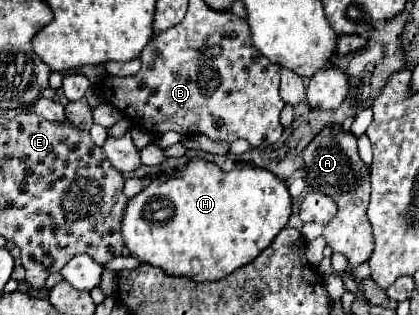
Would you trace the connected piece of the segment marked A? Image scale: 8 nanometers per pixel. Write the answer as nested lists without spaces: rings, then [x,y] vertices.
[[[327,127],[323,129],[303,151],[303,161],[307,169],[307,183],[333,197],[339,205],[337,215],[325,225],[323,237],[333,253],[341,253],[347,257],[347,275],[371,259],[373,253],[373,233],[367,219],[367,205],[369,205],[369,167],[361,161],[357,153],[357,139],[343,129]]]

